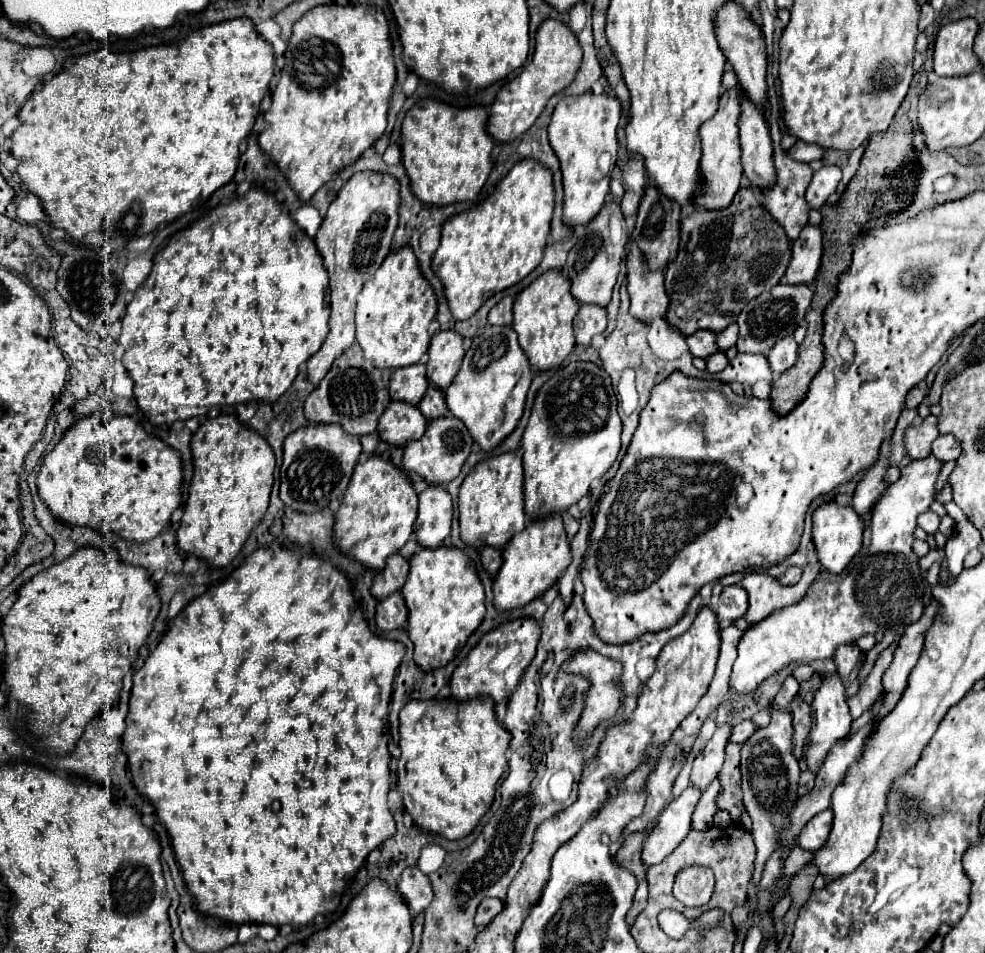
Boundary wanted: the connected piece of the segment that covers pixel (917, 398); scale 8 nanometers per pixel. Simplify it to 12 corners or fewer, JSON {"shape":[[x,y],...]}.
{"shape":[[926,381],[910,389],[906,407],[916,409],[928,395]]}

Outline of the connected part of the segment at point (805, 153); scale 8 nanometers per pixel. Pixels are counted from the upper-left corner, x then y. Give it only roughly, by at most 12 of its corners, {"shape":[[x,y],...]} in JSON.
{"shape":[[796,141],[786,151],[800,163],[822,159],[824,149]]}

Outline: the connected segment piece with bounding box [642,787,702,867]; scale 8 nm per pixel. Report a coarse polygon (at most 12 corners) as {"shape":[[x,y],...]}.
{"shape":[[688,787],[660,813],[642,847],[646,867],[662,863],[690,833],[702,793]]}

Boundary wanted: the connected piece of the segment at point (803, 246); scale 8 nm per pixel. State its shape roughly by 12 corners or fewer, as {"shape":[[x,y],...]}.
{"shape":[[818,227],[792,243],[790,285],[810,285],[822,257]]}

